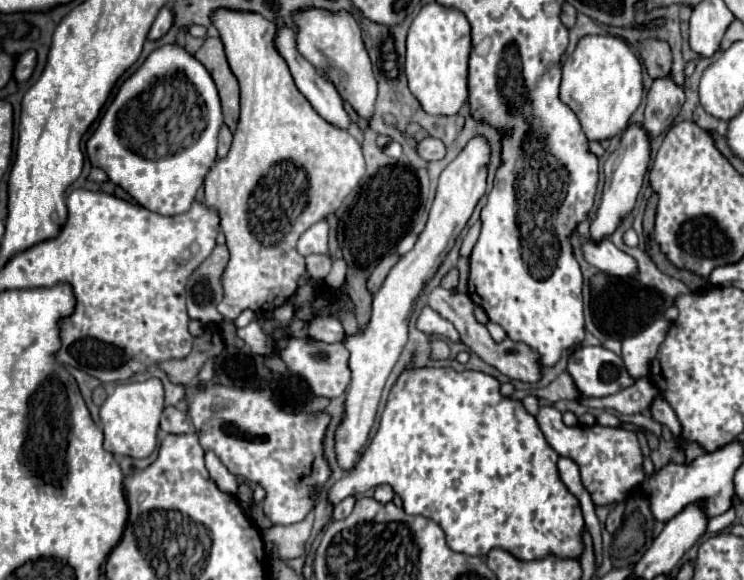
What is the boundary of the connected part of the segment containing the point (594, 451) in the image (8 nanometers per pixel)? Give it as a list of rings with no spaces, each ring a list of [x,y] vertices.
[[[545,405],[537,413],[537,423],[547,439],[547,443],[563,457],[573,459],[579,469],[581,469],[581,483],[589,491],[591,499],[595,505],[613,505],[645,481],[645,471],[643,471],[643,455],[639,447],[639,439],[635,431],[623,429],[623,427],[601,427],[601,425],[591,425],[591,427],[567,427],[563,423],[562,413],[555,409],[553,405]]]

